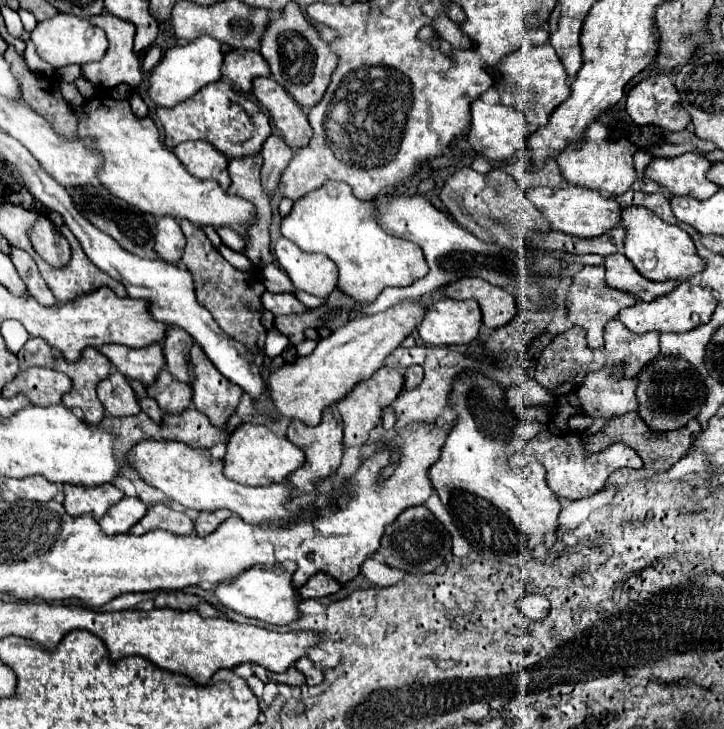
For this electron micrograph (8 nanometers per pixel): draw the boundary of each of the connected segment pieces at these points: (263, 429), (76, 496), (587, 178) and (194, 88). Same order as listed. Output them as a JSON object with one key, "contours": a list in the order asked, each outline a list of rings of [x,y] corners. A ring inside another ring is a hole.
{"contours":[[[[245,422],[231,432],[223,462],[227,478],[247,486],[269,486],[289,478],[289,474],[303,464],[303,452],[287,436],[279,436],[267,426]]],[[[73,484],[63,486],[67,514],[71,516],[83,516],[91,514],[95,520],[101,520],[107,510],[117,504],[125,494],[113,484],[101,484],[95,488],[75,488]]],[[[595,120],[585,132],[583,146],[579,146],[579,148],[569,146],[557,156],[561,174],[569,184],[585,186],[585,188],[605,192],[611,196],[623,194],[633,186],[633,182],[637,180],[637,172],[635,172],[635,164],[633,164],[633,154],[637,152],[637,146],[627,136],[611,138],[611,134],[613,134],[613,130],[607,124],[603,124],[601,120]]],[[[199,36],[197,40],[185,44],[185,46],[173,46],[165,52],[163,60],[153,68],[153,74],[149,78],[149,96],[155,104],[163,106],[175,106],[191,96],[195,96],[203,86],[215,82],[221,78],[221,66],[223,66],[225,54],[221,52],[221,42],[209,36]]]]}

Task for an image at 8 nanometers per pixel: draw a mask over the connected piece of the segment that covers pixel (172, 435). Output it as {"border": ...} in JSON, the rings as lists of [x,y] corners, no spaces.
{"border":[[[193,408],[181,414],[163,414],[161,428],[165,438],[185,442],[191,448],[211,448],[215,444],[225,444],[229,438],[225,428],[213,426],[203,412]]]}

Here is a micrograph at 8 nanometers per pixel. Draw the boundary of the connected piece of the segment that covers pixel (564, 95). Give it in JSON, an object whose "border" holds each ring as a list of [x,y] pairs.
{"border":[[[551,44],[535,46],[531,50],[519,50],[511,52],[511,56],[505,56],[503,62],[499,64],[499,82],[497,82],[497,92],[501,96],[501,104],[513,106],[519,112],[523,112],[525,120],[533,126],[545,126],[553,110],[569,98],[569,76],[557,58],[555,48]]]}

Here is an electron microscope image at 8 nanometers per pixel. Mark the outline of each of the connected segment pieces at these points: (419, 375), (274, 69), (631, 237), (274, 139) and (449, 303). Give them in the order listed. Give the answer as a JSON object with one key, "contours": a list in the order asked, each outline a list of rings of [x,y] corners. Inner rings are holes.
{"contours":[[[[419,366],[407,368],[407,372],[405,372],[405,390],[417,388],[417,384],[419,384],[421,380],[423,380],[423,368],[419,368]]],[[[289,2],[281,10],[281,16],[271,20],[265,26],[265,32],[261,36],[261,54],[271,68],[271,76],[287,92],[291,92],[291,96],[303,108],[311,108],[323,98],[323,94],[329,86],[331,74],[337,68],[337,56],[333,54],[329,44],[321,38],[321,34],[305,20],[305,16],[301,14],[301,10],[295,2],[293,4]]],[[[625,206],[621,212],[621,226],[625,228],[625,256],[649,280],[685,280],[703,270],[703,260],[695,252],[689,234],[673,224],[663,222],[657,214],[643,206]]],[[[271,134],[261,150],[263,156],[263,168],[261,168],[261,182],[267,194],[273,192],[275,184],[279,182],[279,172],[289,164],[293,150],[285,144],[281,134]]],[[[443,298],[435,302],[417,326],[421,340],[429,346],[469,344],[481,328],[481,310],[475,300]]]]}

